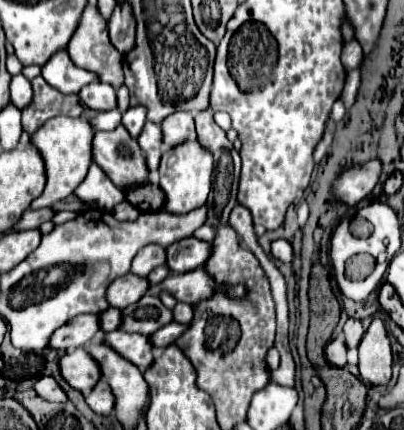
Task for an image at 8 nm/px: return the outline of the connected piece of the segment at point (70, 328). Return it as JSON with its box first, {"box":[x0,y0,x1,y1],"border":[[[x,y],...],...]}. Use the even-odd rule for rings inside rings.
{"box":[51,313,101,349],"border":[[[93,313],[77,315],[73,321],[67,321],[57,333],[51,337],[53,349],[71,349],[71,347],[83,347],[87,341],[91,341],[101,331],[101,317]]]}

